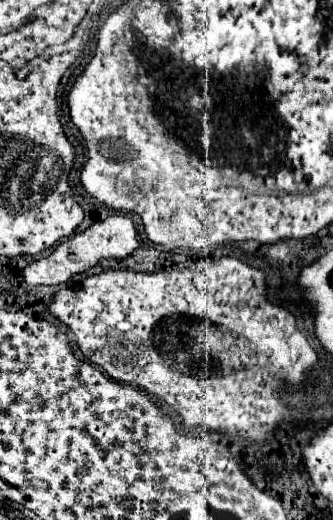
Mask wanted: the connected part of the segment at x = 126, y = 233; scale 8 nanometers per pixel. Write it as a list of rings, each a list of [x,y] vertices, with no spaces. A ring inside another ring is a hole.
[[[110,216],[102,222],[92,224],[82,234],[74,234],[68,240],[64,240],[58,250],[54,250],[48,258],[40,258],[30,262],[24,268],[24,280],[34,286],[58,286],[68,282],[74,274],[84,274],[92,266],[96,266],[104,258],[128,258],[138,248],[136,228],[128,216]]]

